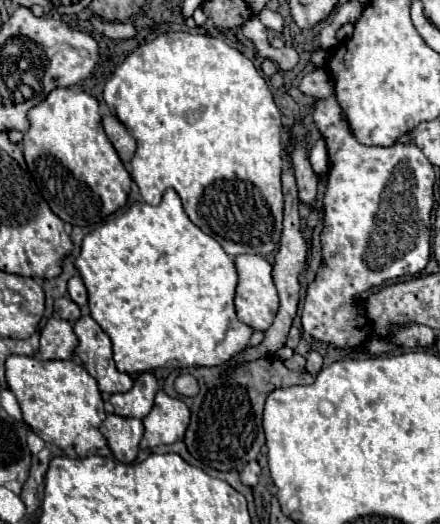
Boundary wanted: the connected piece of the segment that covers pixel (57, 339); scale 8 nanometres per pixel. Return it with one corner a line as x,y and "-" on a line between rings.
50,317
40,331
40,355
42,359
70,359
78,339
68,321

